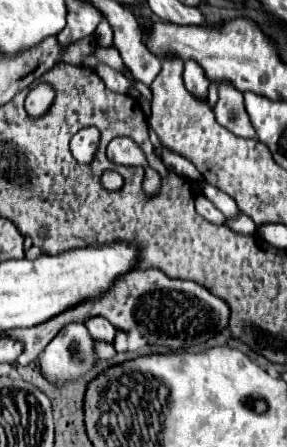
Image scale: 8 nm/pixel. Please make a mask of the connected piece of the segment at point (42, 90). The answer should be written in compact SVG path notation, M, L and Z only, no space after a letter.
M37 84L37 86L29 92L29 96L27 96L27 100L25 100L25 110L27 110L31 116L41 116L41 114L45 114L45 112L49 110L53 98L55 98L53 86L49 86L49 84Z

